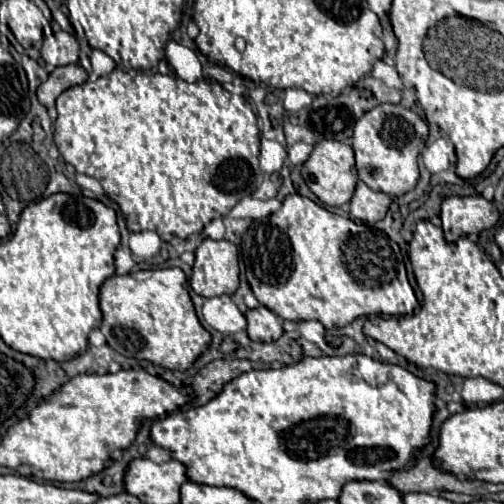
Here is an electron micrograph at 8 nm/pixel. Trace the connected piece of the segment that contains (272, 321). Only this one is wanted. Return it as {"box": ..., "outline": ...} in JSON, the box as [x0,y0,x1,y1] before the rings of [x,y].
{"box":[246,305,282,343],"outline":[[[262,305],[256,309],[250,309],[246,313],[246,319],[248,319],[248,335],[252,341],[270,343],[270,341],[280,339],[282,319],[276,313],[272,313],[270,309],[266,309]]]}

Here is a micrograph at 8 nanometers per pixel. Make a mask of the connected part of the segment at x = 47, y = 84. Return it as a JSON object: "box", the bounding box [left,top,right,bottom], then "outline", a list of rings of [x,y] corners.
{"box":[38,63,88,107],"outline":[[[78,63],[56,67],[48,75],[48,79],[38,87],[38,99],[44,107],[54,107],[54,101],[62,91],[66,91],[74,85],[82,85],[86,79],[88,79],[88,73]]]}

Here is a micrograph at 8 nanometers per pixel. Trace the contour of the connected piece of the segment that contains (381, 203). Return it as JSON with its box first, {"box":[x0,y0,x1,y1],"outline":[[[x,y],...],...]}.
{"box":[350,181,392,225],"outline":[[[358,181],[356,193],[350,201],[350,215],[372,225],[372,223],[384,219],[390,203],[392,203],[390,195],[386,195],[382,191],[372,191],[366,183]]]}

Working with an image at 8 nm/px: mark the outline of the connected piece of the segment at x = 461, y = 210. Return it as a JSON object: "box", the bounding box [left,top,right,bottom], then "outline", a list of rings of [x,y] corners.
{"box":[442,195,500,241],"outline":[[[482,195],[474,197],[448,197],[442,203],[442,229],[446,241],[456,241],[468,233],[480,233],[498,223],[500,213],[494,203]]]}

